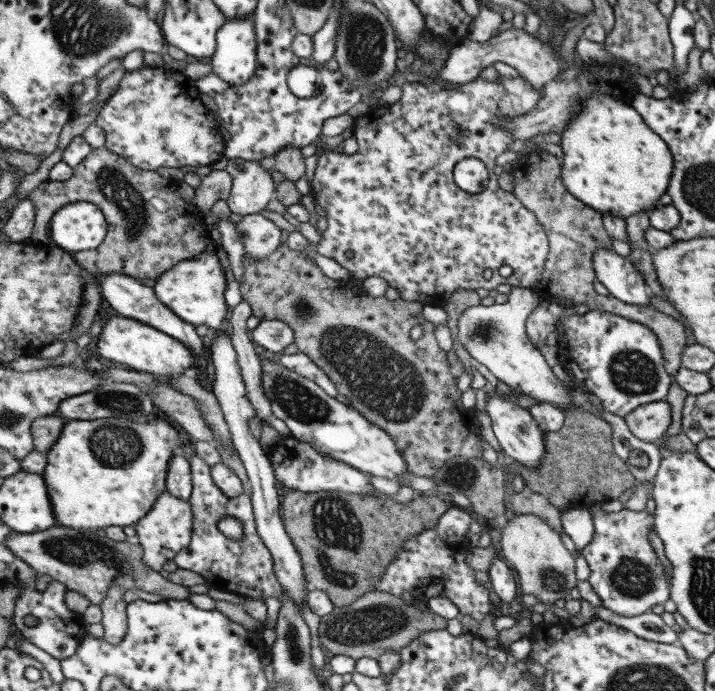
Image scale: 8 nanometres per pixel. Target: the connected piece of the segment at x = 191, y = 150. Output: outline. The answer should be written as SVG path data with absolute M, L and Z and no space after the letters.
M141 66L132 72L125 71L117 89L106 99L105 105L97 114L95 122L104 130L103 148L107 152L124 158L129 164L143 170L154 171L156 168L180 168L181 166L210 166L223 156L225 142L215 123L213 114L205 109L200 99L200 92L193 81L181 72L165 66Z

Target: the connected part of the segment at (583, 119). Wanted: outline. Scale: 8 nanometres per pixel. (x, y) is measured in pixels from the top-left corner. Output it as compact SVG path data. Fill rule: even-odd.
M591 93L582 98L580 102L580 109L578 114L575 113L564 126L561 131L561 140L559 140L561 151L563 151L563 163L560 166L560 181L567 189L569 194L572 194L576 199L579 199L583 204L586 204L589 208L600 212L600 214L610 214L617 218L623 219L631 216L639 211L651 212L653 208L660 206L659 197L666 192L666 188L672 173L672 157L671 153L667 149L663 140L656 136L654 132L643 122L639 113L629 104L614 99L609 95L601 95L599 93Z

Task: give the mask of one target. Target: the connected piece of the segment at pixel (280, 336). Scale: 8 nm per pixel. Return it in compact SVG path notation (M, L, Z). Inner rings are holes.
M281 320L259 321L259 324L248 332L250 340L269 352L281 352L293 342L294 334L289 325Z

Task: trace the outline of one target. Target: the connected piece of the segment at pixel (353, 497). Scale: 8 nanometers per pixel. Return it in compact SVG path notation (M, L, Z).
M289 490L280 494L279 514L285 533L289 536L295 552L299 554L308 590L324 592L333 607L340 607L353 602L362 594L373 591L372 586L380 581L380 576L401 542L407 541L411 535L435 527L435 522L448 507L447 498L433 493L415 494L409 503L397 503L393 498L380 494L367 496L338 491L305 493Z

